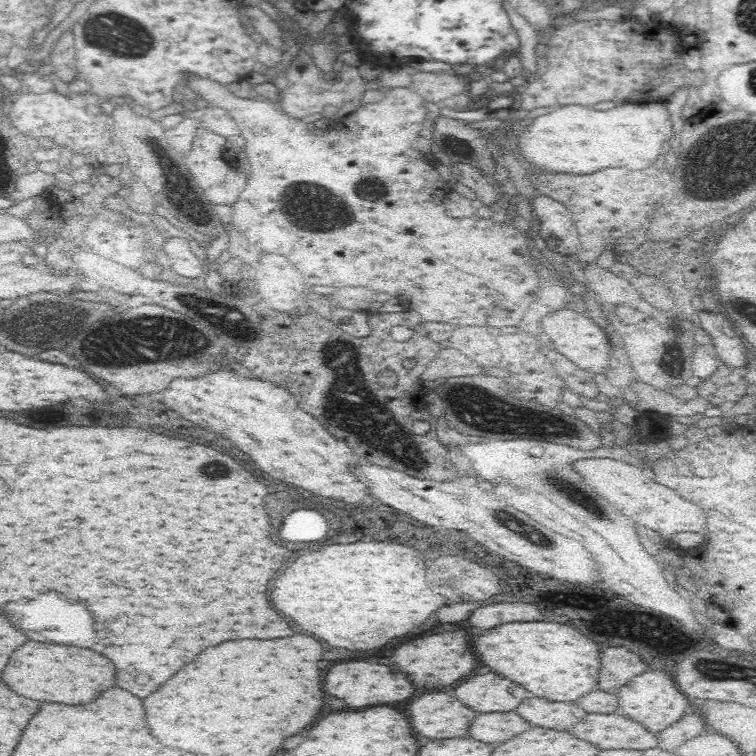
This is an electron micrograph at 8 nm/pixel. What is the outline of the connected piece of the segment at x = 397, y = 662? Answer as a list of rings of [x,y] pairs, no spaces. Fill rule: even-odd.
[[[448,632],[448,634],[432,634],[414,638],[398,648],[394,648],[392,656],[388,656],[390,668],[394,672],[406,674],[416,686],[446,686],[452,684],[472,672],[472,658],[468,658],[468,638],[464,632]]]

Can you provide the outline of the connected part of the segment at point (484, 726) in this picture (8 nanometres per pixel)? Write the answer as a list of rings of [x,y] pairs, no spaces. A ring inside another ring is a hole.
[[[492,712],[492,714],[476,714],[476,718],[472,718],[472,722],[468,724],[468,736],[480,742],[496,742],[496,740],[504,740],[512,734],[518,734],[520,730],[526,730],[528,724],[524,720],[520,720],[514,712],[508,714],[500,714],[500,712]]]

